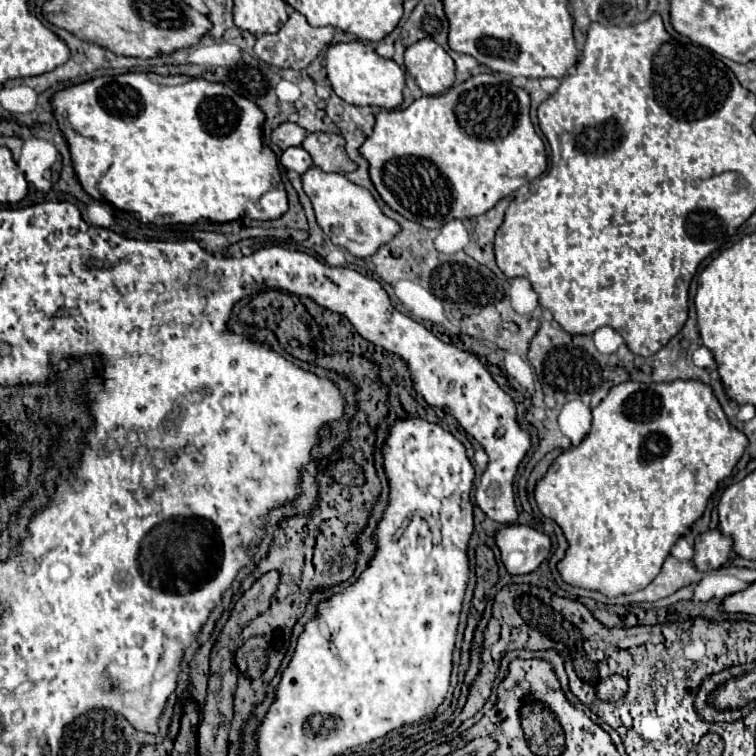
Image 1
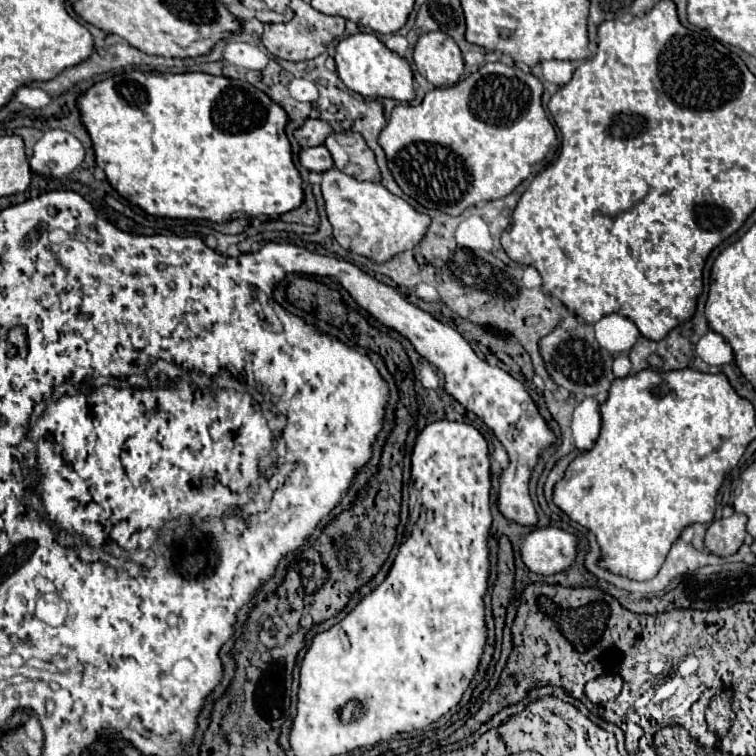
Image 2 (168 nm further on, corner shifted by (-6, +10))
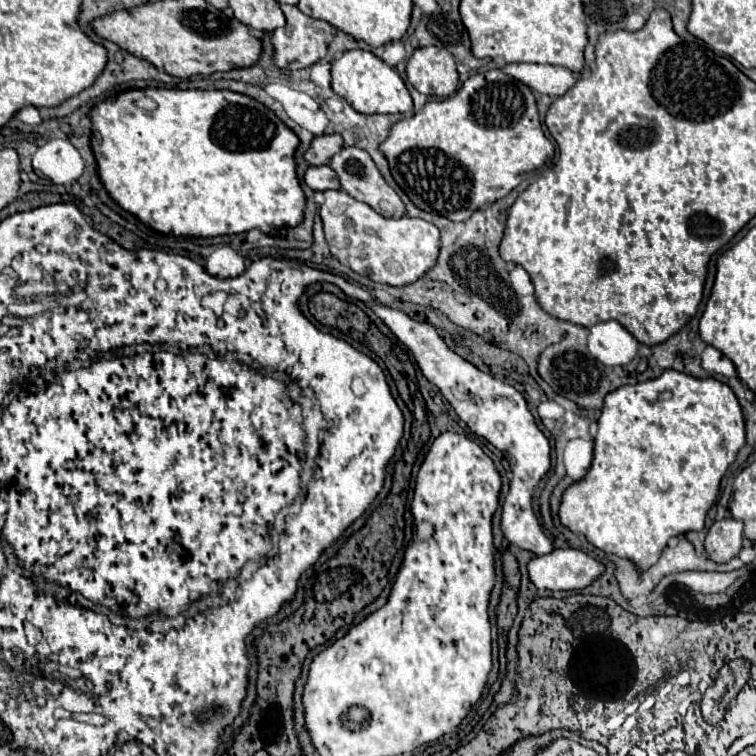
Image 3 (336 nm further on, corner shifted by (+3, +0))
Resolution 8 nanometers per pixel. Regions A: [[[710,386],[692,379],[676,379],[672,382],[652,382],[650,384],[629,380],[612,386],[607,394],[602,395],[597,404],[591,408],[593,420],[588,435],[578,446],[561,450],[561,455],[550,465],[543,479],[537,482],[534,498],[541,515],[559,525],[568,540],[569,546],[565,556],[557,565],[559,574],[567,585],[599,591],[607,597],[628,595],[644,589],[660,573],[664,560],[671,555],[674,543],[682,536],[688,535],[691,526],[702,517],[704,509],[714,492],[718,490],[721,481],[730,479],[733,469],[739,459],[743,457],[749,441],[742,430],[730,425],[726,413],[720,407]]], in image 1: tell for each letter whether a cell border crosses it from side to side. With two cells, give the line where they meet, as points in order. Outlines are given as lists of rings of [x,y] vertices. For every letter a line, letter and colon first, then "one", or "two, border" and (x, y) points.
A: one

